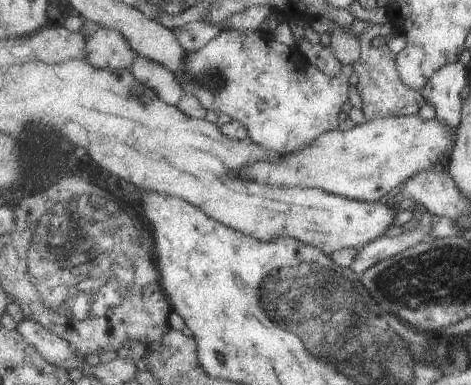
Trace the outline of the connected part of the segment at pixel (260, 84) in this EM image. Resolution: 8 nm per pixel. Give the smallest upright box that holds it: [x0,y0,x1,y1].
[184,30,353,155]

